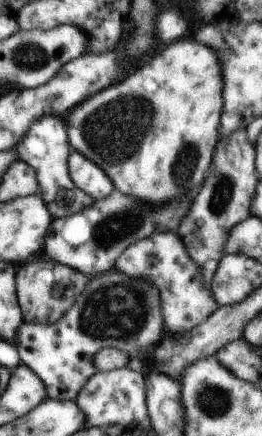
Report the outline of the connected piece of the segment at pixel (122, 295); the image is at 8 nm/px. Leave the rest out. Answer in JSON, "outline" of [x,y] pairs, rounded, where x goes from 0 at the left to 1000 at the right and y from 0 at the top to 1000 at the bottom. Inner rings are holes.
{"outline":[[[439,612],[401,628],[344,638],[298,695],[210,743],[111,743],[92,739],[65,759],[61,796],[84,835],[122,844],[172,876],[183,911],[229,920],[290,920],[321,881],[370,853],[355,823],[397,798],[450,798],[492,814],[565,819],[588,791],[618,778],[626,734],[611,713],[603,663],[557,649],[565,640],[508,638]]]}

